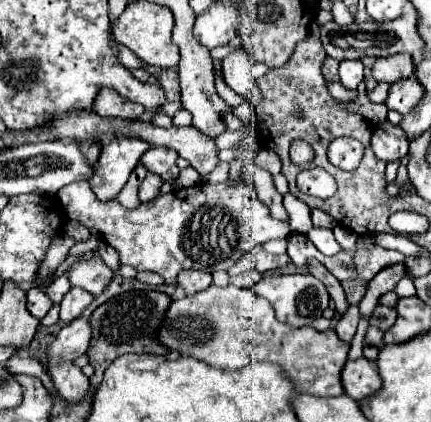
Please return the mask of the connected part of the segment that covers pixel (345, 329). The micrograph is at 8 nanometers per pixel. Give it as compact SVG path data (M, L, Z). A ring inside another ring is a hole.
M350 306L348 312L344 314L344 318L336 324L336 332L342 342L346 342L346 344L352 342L357 331L358 320L360 320L359 306Z

